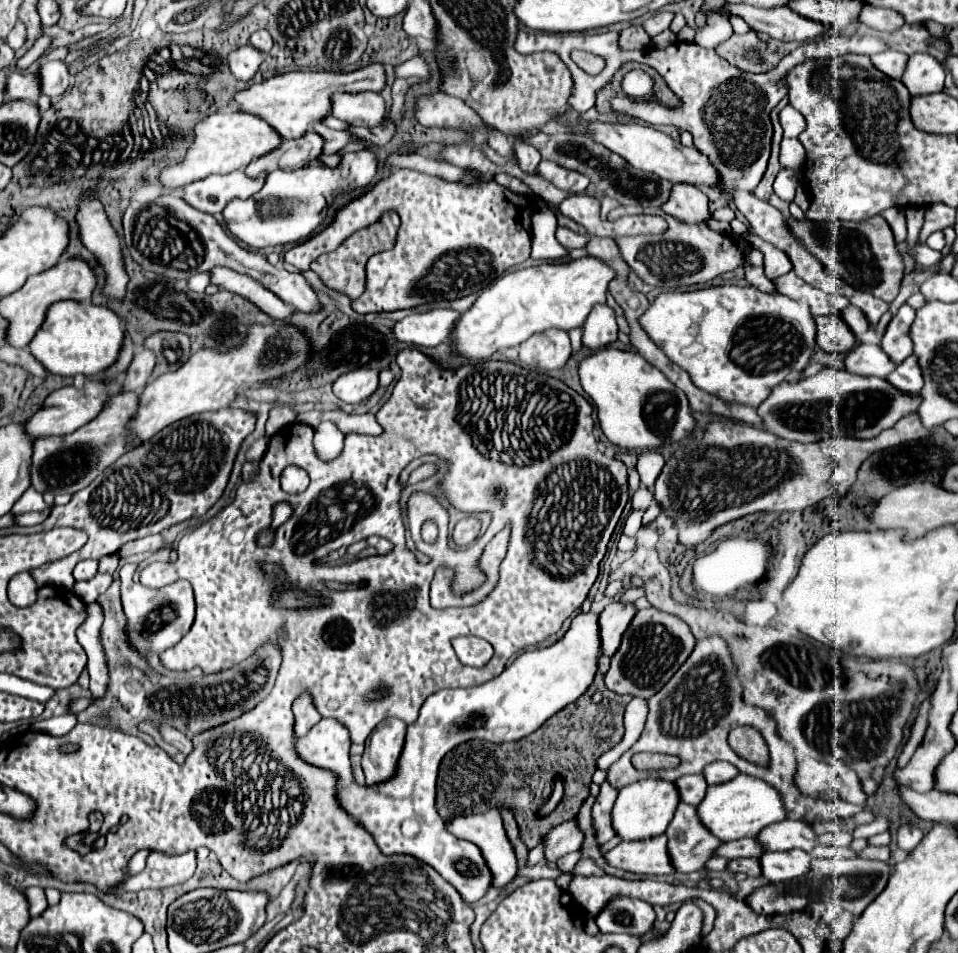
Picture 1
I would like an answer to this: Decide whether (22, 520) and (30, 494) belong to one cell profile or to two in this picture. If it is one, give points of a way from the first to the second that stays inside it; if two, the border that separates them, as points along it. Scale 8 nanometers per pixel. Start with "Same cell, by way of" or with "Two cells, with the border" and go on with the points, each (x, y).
Two cells, with the border (15, 515), (25, 514), (33, 511), (46, 511), (50, 508)

